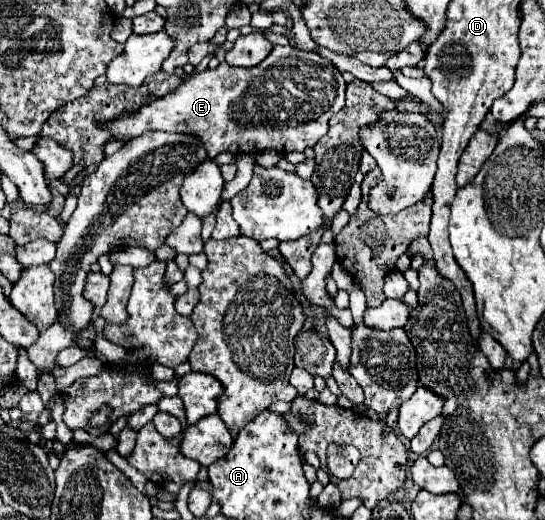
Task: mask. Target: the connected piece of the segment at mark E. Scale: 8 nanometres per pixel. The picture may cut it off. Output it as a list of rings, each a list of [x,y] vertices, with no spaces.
[[[286,45],[286,47],[274,47],[272,53],[266,57],[266,61],[262,61],[252,69],[230,67],[224,61],[216,69],[204,69],[200,73],[194,73],[192,77],[184,79],[180,89],[174,89],[166,97],[154,99],[148,105],[138,107],[132,113],[124,113],[110,123],[102,123],[100,127],[110,131],[112,139],[116,141],[130,141],[148,131],[186,133],[200,141],[200,145],[206,149],[210,159],[214,159],[222,151],[230,151],[232,155],[240,153],[240,141],[242,141],[242,153],[250,153],[250,155],[252,153],[256,155],[256,151],[264,151],[264,149],[274,149],[280,153],[304,151],[306,147],[314,147],[316,141],[322,135],[326,135],[330,117],[344,107],[344,93],[346,93],[346,83],[342,79],[342,73],[328,59]]]

